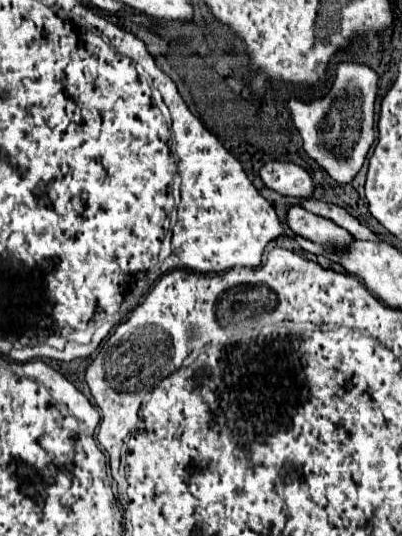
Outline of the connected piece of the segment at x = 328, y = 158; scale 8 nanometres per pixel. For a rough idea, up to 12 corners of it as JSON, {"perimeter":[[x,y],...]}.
{"perimeter":[[341,63],[289,101],[305,153],[349,183],[375,139],[377,73]]}

